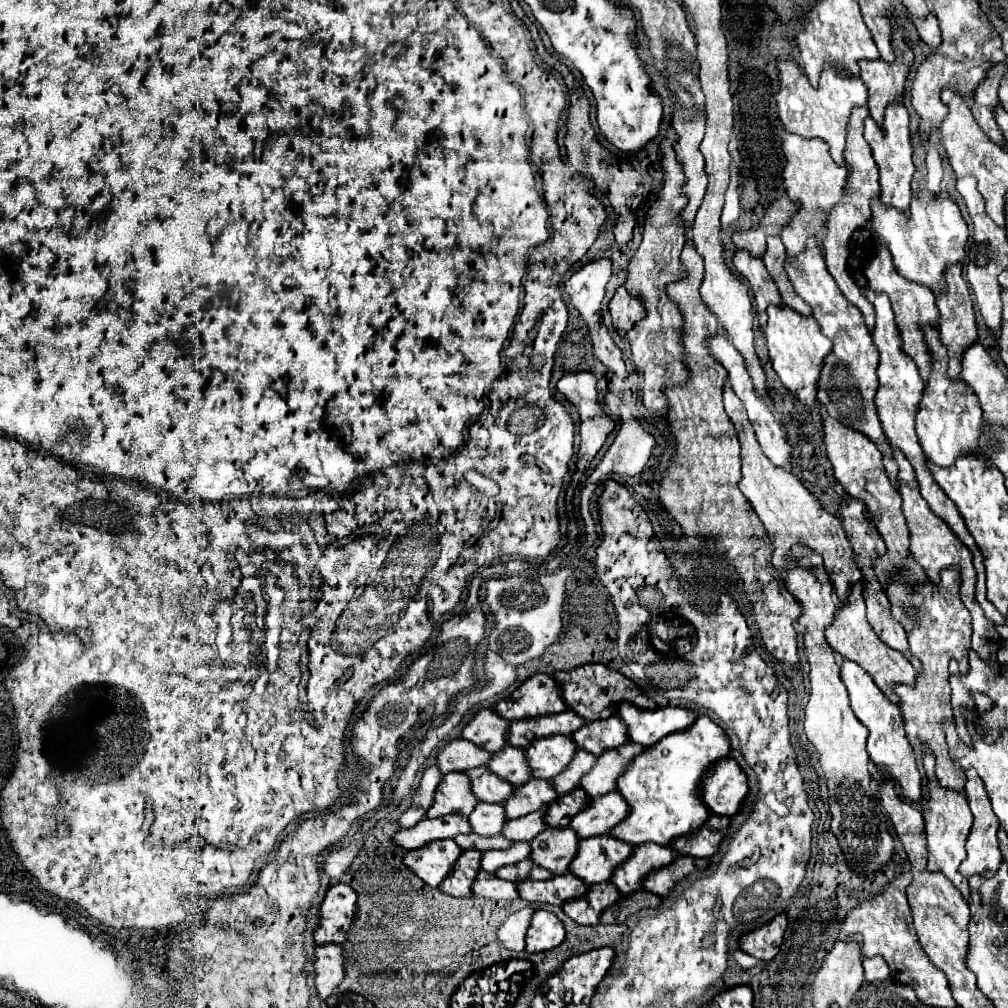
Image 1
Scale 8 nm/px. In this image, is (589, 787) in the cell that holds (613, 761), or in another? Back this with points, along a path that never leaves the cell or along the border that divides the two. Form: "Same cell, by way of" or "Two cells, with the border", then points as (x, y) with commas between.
Same cell, by way of (601, 773)

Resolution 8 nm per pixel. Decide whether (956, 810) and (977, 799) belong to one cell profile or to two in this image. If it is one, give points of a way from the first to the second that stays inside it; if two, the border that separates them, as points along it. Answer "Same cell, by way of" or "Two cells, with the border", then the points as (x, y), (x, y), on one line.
Two cells, with the border (965, 792), (973, 815), (973, 825), (970, 836), (965, 844), (967, 857), (962, 861), (959, 872), (968, 878)

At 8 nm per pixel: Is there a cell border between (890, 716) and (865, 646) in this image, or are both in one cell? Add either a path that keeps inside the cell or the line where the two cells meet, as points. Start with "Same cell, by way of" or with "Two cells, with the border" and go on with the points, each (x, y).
Two cells, with the border (841, 659), (849, 659), (860, 665), (872, 677), (880, 691), (892, 703), (899, 704)

